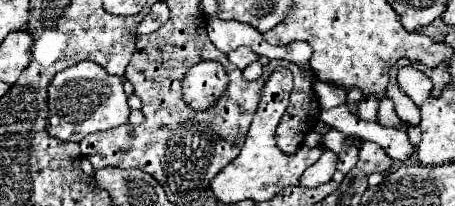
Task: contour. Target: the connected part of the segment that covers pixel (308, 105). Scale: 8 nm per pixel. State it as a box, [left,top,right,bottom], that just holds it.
[275,64,320,154]

